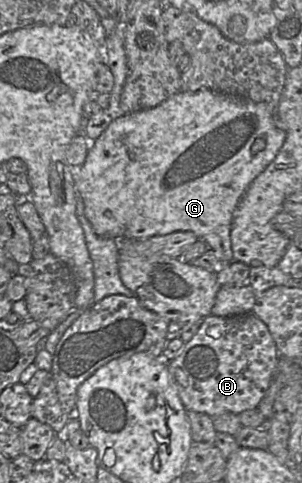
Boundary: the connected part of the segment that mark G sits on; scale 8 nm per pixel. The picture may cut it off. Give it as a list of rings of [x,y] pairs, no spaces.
[[[207,88],[196,92],[181,90],[153,108],[118,117],[108,125],[96,140],[89,140],[86,160],[81,165],[77,182],[74,181],[76,203],[77,197],[82,200],[85,217],[90,222],[95,234],[101,237],[109,237],[115,240],[142,240],[176,231],[193,232],[215,253],[219,260],[219,270],[222,270],[234,261],[230,239],[234,212],[252,181],[274,160],[284,144],[285,138],[286,132],[276,125],[273,106],[268,106],[264,102],[257,103],[237,96],[214,92]]]

